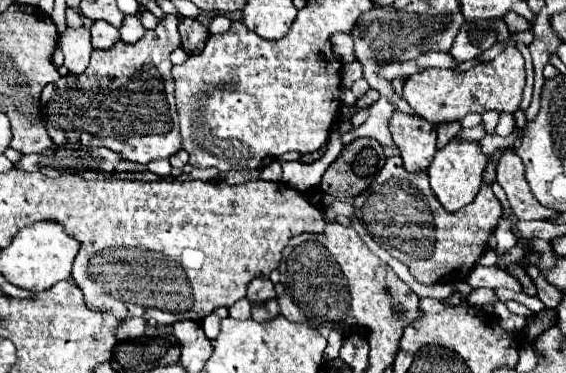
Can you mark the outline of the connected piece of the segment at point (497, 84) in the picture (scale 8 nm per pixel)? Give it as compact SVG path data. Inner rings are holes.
M507 45L497 59L475 65L469 71L451 71L427 67L409 75L403 81L403 99L425 117L431 125L441 125L447 121L461 121L467 113L485 113L487 109L497 109L499 113L515 113L525 87L525 61L515 45Z

